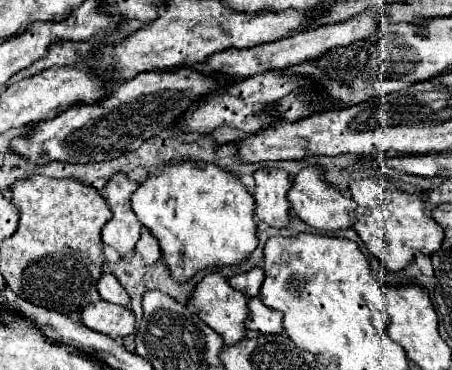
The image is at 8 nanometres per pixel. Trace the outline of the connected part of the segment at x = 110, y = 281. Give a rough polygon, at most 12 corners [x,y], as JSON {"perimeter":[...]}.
{"perimeter":[[103,273],[97,289],[101,299],[129,305],[129,295],[115,275]]}

